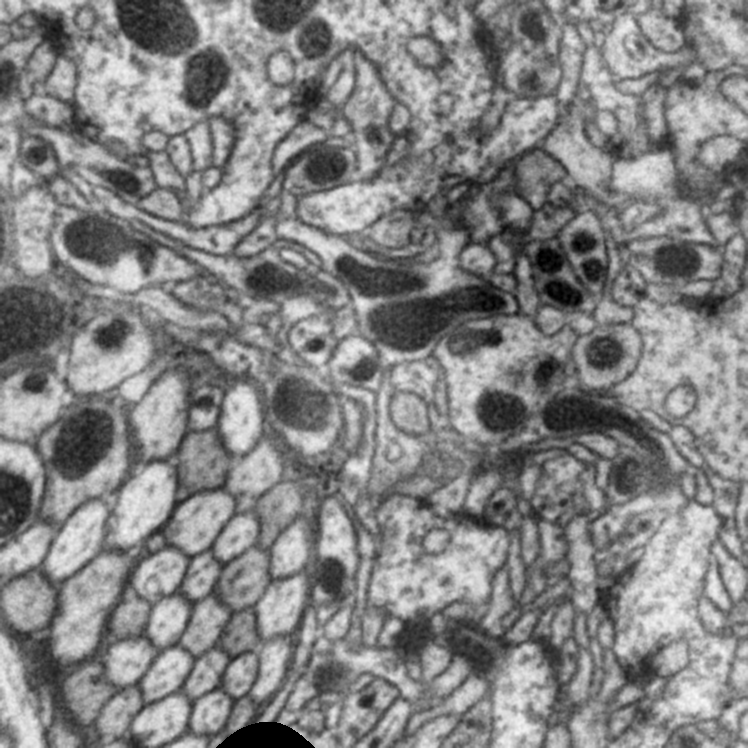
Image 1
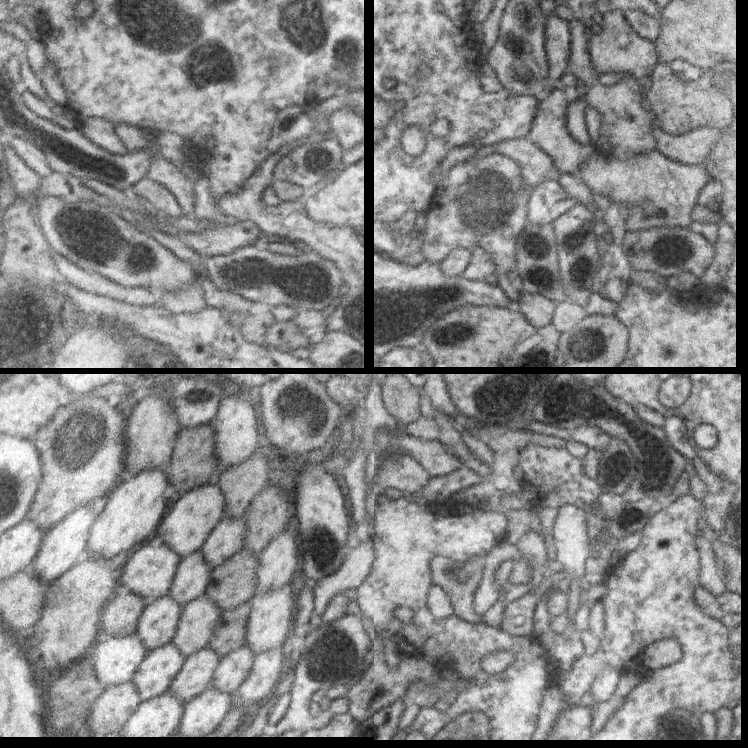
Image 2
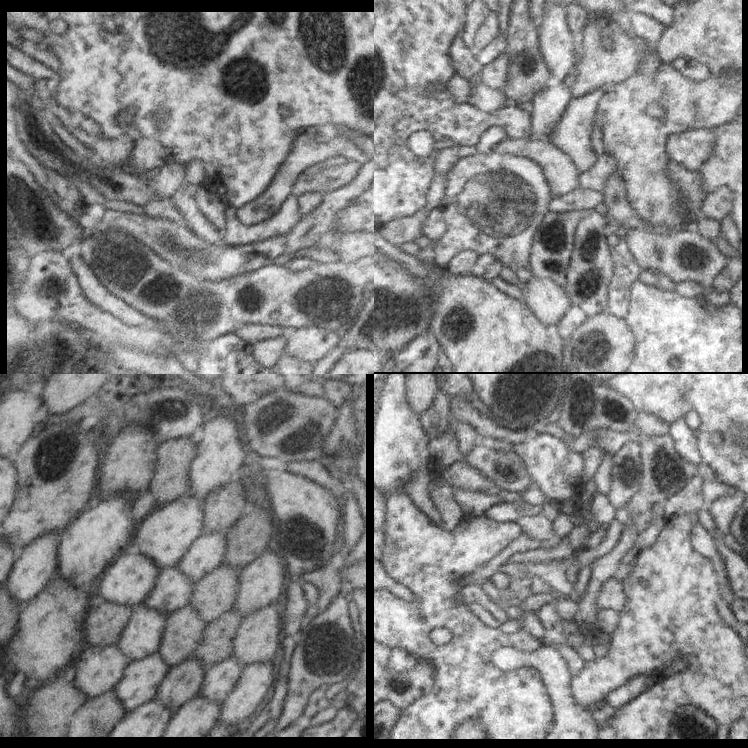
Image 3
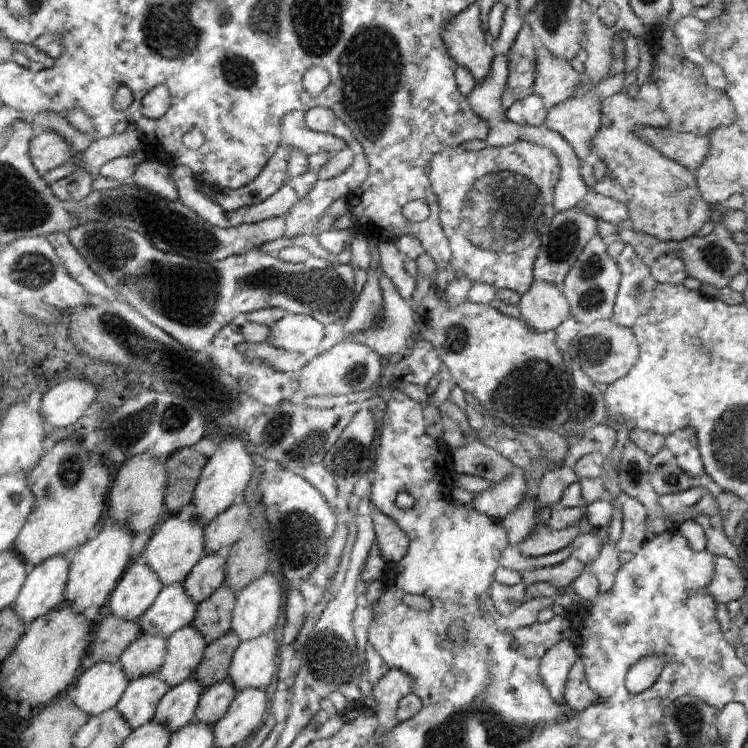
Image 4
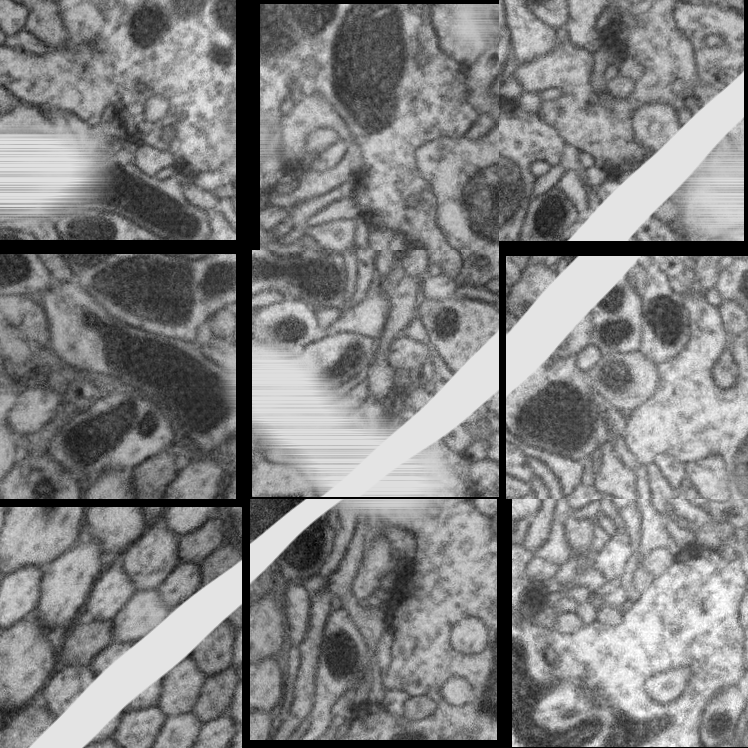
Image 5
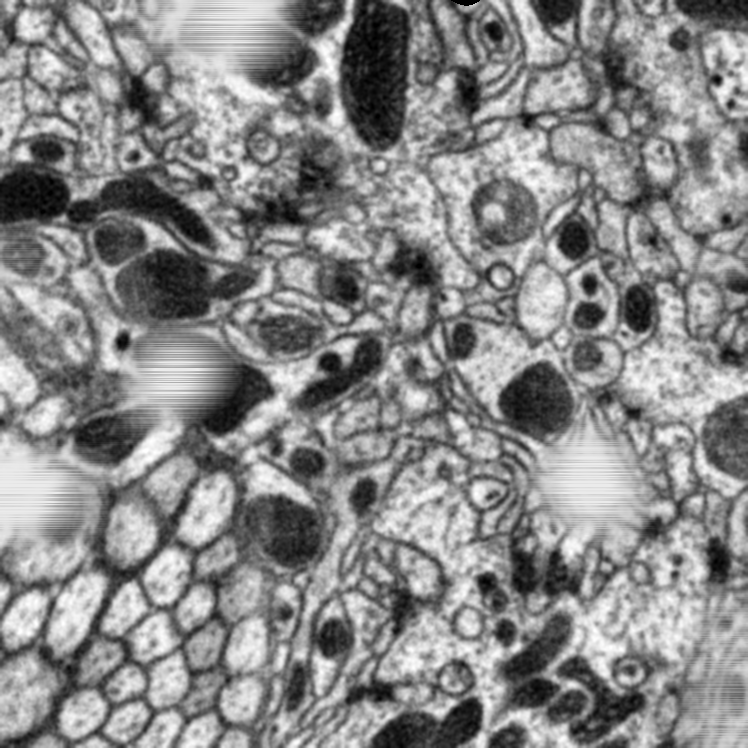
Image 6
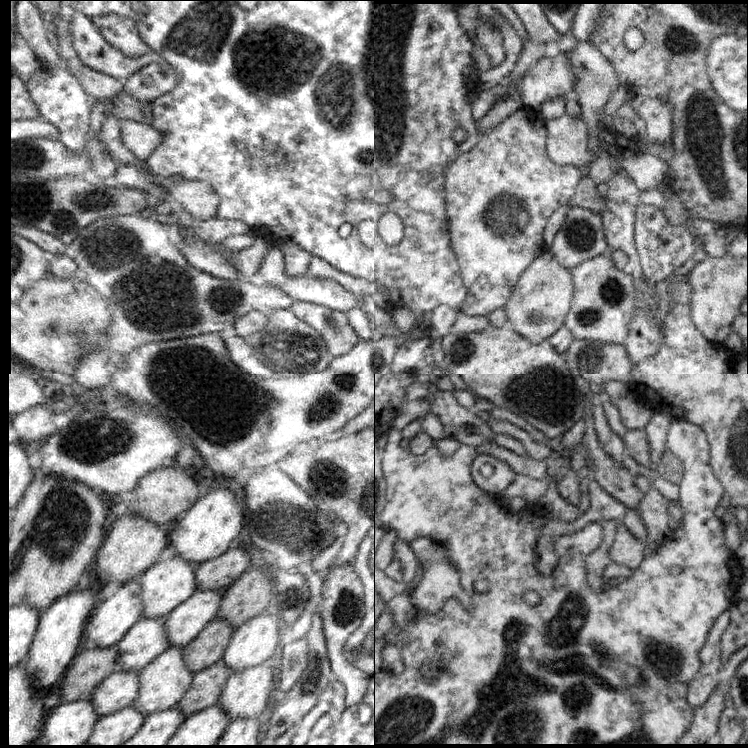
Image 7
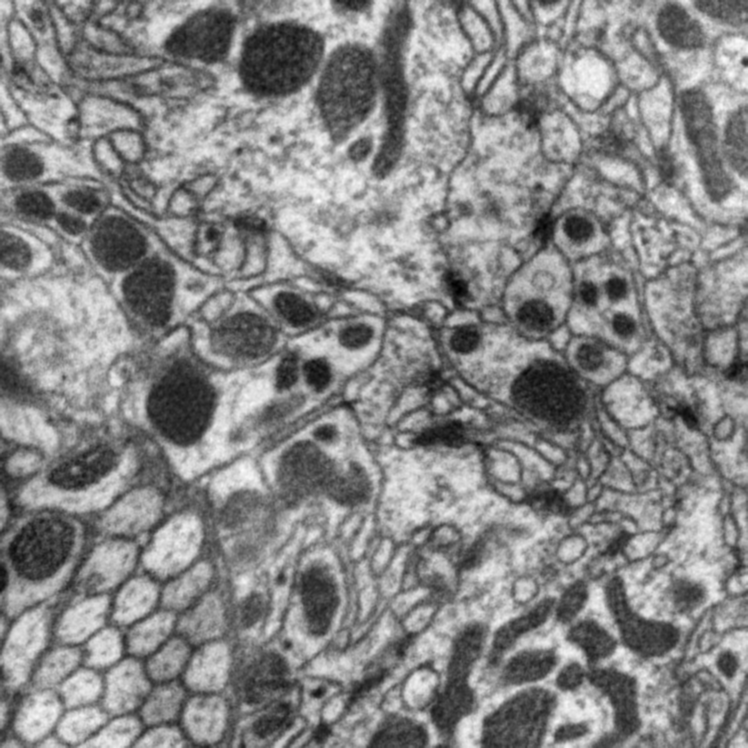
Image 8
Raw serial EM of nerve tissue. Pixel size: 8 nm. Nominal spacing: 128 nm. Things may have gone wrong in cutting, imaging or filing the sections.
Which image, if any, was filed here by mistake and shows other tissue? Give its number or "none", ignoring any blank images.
none

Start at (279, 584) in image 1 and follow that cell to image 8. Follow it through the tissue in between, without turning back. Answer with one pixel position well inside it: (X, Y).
(207, 718)

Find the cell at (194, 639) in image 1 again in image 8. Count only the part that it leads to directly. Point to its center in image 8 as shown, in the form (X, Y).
(127, 685)

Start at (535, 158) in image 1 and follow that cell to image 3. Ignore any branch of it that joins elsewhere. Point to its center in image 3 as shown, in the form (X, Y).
(560, 170)

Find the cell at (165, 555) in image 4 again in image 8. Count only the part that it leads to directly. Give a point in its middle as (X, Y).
(137, 599)

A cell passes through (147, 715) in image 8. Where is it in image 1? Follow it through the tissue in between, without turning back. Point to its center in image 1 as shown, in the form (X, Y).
(242, 635)

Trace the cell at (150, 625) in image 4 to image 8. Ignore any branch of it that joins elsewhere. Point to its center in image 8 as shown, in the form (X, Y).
(107, 648)

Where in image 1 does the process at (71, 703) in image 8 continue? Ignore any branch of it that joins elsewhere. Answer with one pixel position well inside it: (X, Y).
(169, 619)

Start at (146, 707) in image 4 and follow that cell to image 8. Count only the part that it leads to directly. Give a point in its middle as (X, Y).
(84, 723)

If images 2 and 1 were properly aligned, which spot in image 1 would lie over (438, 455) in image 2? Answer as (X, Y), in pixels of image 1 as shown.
(446, 464)

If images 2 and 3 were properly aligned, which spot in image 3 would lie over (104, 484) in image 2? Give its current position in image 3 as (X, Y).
(84, 491)

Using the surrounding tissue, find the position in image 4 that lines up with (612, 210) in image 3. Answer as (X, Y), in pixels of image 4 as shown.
(617, 214)

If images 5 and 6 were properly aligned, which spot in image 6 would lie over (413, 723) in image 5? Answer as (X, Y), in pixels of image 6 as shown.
(409, 714)

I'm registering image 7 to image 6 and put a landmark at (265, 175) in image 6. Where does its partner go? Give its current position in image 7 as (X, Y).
(271, 180)

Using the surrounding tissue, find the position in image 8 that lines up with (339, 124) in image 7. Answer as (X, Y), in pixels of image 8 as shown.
(336, 117)

